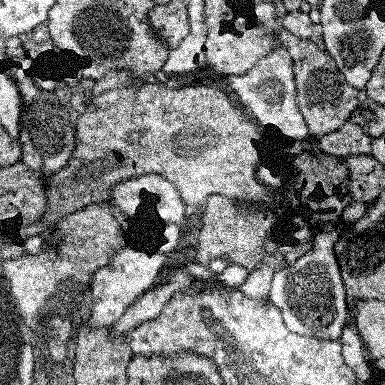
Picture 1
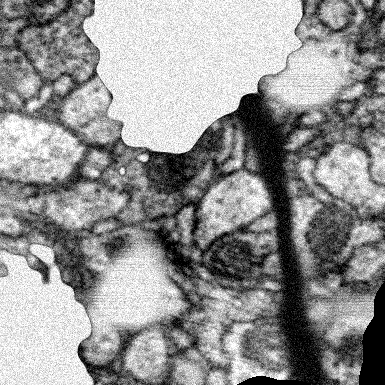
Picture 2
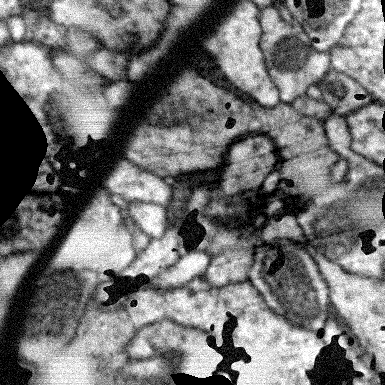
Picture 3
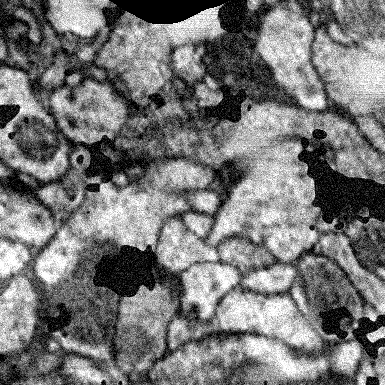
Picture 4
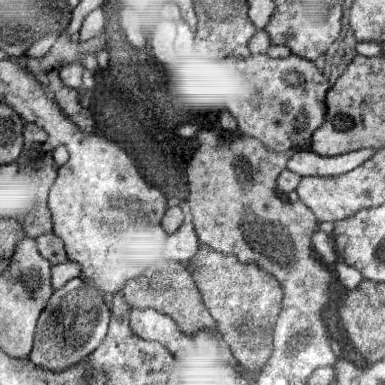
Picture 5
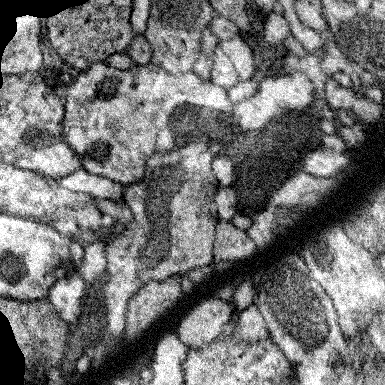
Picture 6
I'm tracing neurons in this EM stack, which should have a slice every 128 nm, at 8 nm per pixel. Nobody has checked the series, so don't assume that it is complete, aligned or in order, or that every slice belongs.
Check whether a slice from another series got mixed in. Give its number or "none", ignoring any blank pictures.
2

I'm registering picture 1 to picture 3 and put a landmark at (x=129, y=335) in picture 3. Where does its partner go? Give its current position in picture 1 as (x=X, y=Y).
(x=144, y=334)

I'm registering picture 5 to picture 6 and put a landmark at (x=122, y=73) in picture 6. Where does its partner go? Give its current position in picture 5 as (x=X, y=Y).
(x=271, y=62)

